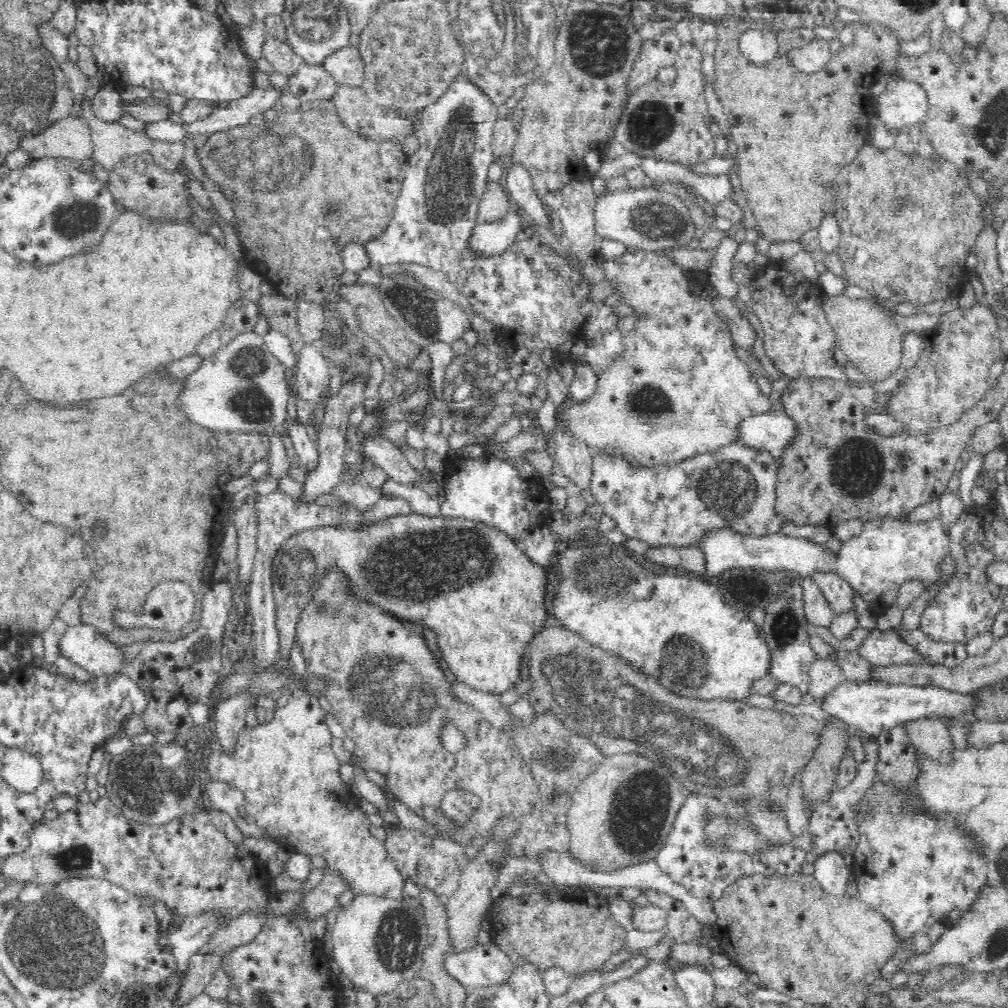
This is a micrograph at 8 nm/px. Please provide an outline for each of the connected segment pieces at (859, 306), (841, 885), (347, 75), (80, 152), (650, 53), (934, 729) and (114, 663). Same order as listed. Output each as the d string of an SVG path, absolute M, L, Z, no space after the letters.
M846 295L826 296L821 304L826 321L834 332L836 345L848 361L869 378L883 381L893 375L901 365L903 334L892 316L876 307L869 300L852 299Z
M827 852L814 862L814 877L826 892L843 896L853 868L849 859L838 852Z
M350 44L328 54L328 58L324 58L322 67L335 82L338 82L336 84L360 86L360 82L363 81L361 56L356 54L356 48L350 48Z
M71 113L36 134L23 134L19 148L35 159L68 158L82 162L92 156L90 127Z
M676 30L664 31L646 40L641 46L640 58L637 58L634 69L629 75L631 87L654 81L662 68L674 66L682 44Z
M932 717L909 720L903 725L905 738L922 752L928 752L930 758L946 763L951 759L949 754L954 748L952 737L943 719Z
M81 622L78 625L69 625L66 628L64 635L58 642L58 648L62 658L70 660L76 666L80 666L82 670L96 676L96 678L115 674L122 665L128 663L124 659L122 646L116 646L108 642L93 626Z

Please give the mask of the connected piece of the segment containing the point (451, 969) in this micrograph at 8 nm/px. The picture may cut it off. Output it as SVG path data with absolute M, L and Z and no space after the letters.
M493 941L489 944L477 944L467 949L456 949L456 946L450 945L443 954L442 964L444 970L460 985L466 989L474 988L474 986L493 986L494 984L502 984L512 974L515 965L511 958L493 945Z

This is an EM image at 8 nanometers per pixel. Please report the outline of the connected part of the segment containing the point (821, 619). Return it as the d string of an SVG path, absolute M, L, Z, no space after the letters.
M808 577L801 578L800 585L802 601L804 601L802 602L802 610L807 623L810 624L812 629L816 626L818 626L818 628L828 628L830 624L832 624L835 612L830 604L826 601L823 592L818 588L818 586L816 586L816 583Z

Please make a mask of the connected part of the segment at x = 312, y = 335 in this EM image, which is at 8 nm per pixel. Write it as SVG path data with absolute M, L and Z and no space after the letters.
M297 302L297 318L299 332L304 344L318 344L324 332L324 309L316 302Z

